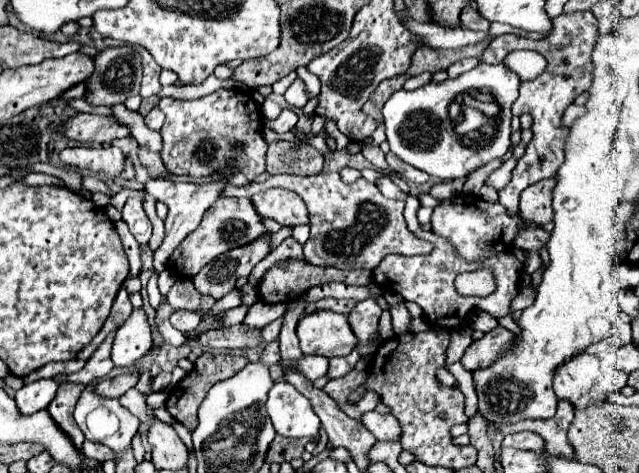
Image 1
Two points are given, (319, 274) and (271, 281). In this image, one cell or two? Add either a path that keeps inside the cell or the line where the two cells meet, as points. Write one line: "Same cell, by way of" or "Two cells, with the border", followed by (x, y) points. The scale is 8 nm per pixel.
Same cell, by way of (275, 276)

